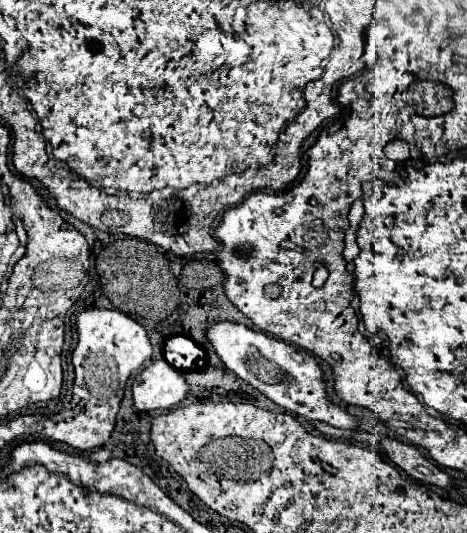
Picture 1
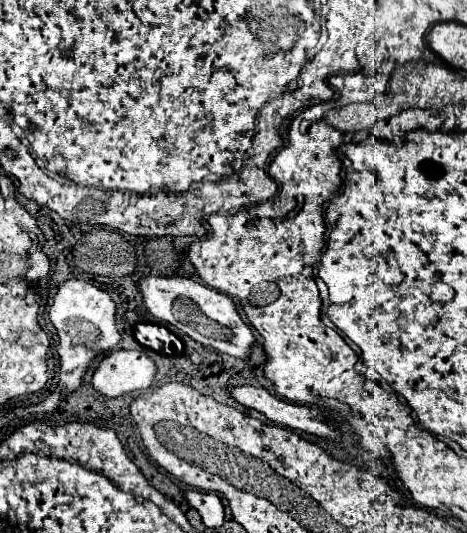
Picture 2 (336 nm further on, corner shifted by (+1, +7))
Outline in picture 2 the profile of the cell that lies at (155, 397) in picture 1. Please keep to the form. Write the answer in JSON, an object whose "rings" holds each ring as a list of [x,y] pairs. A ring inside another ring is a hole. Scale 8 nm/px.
{"rings":[[[117,349],[109,353],[93,373],[93,387],[107,397],[121,397],[149,389],[155,371],[155,363],[143,351]]]}

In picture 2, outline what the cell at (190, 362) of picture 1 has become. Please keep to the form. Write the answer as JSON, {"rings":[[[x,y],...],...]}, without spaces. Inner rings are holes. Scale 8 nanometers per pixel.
{"rings":[[[139,323],[135,327],[134,336],[145,348],[167,356],[182,356],[182,341],[166,327],[153,323]]]}

